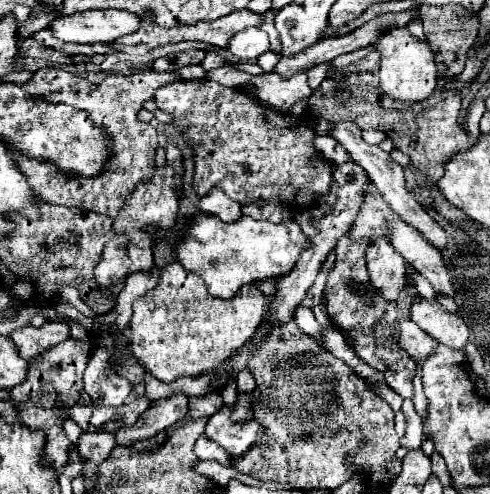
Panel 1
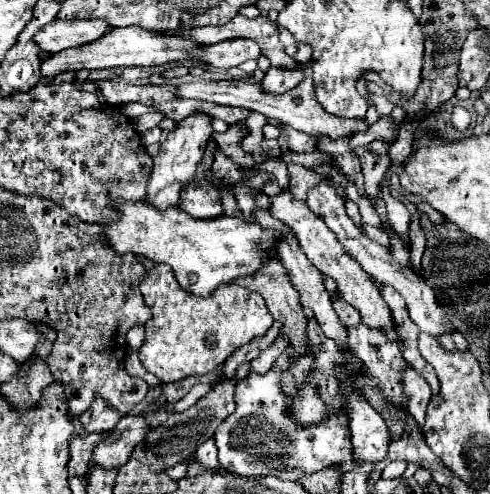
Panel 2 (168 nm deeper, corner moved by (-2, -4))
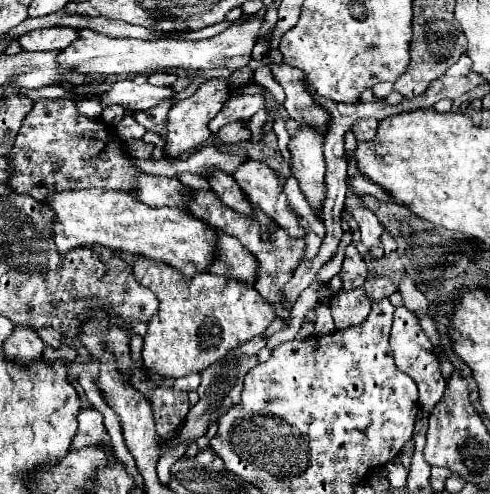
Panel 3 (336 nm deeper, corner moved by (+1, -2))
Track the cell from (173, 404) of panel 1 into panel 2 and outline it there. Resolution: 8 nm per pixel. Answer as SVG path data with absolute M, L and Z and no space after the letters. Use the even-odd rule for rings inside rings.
M124 430L112 442L102 440L100 444L96 444L96 448L92 452L92 462L98 466L104 466L104 468L118 468L128 462L132 450L142 440L144 438L140 438L140 430Z

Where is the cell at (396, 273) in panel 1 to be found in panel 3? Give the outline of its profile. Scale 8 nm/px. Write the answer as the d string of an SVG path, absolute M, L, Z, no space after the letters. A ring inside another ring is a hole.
M397 308L395 316L393 316L393 330L391 330L391 348L393 348L393 356L395 356L395 364L401 372L405 372L407 376L411 376L419 388L419 402L423 412L431 412L435 408L435 404L441 400L443 390L445 390L445 380L441 376L441 368L439 368L439 358L433 350L433 344L429 342L429 338L425 336L423 328L417 322L417 316L413 312L409 312L407 308Z

